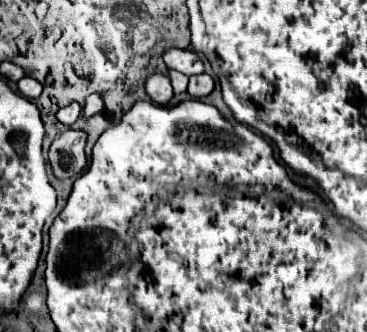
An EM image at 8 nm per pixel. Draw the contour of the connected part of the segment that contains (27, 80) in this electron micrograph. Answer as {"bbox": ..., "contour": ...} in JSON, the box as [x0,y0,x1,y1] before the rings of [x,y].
{"bbox":[18,75,42,99],"contour":[[[26,75],[26,77],[22,77],[22,79],[18,81],[18,89],[20,89],[20,93],[22,93],[24,97],[28,97],[28,99],[38,99],[40,93],[42,93],[42,83]]]}

